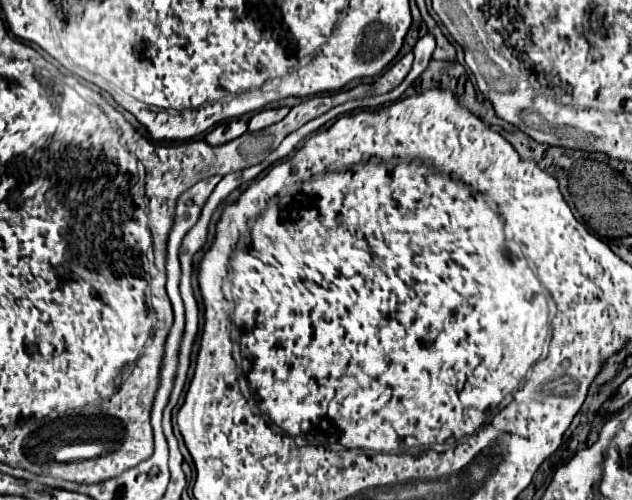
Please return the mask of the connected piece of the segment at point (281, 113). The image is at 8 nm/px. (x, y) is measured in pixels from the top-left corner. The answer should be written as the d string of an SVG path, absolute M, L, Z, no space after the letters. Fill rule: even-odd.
M281 107L281 109L265 109L265 111L259 111L251 117L249 121L249 131L259 131L259 129L265 129L277 121L281 121L285 115L289 113L289 107Z

